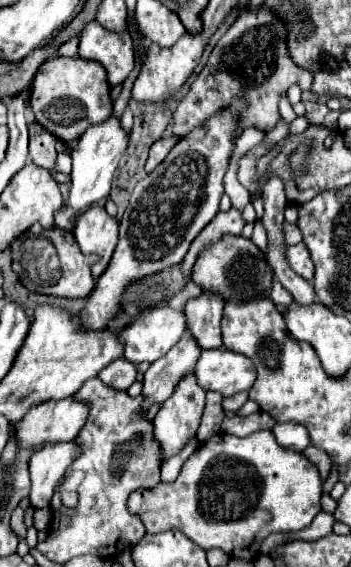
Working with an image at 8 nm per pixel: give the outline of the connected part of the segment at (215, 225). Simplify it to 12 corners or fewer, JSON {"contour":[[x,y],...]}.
{"contour":[[230,208],[196,236],[182,260],[184,276],[190,274],[198,254],[224,234],[240,236],[242,212]]}

